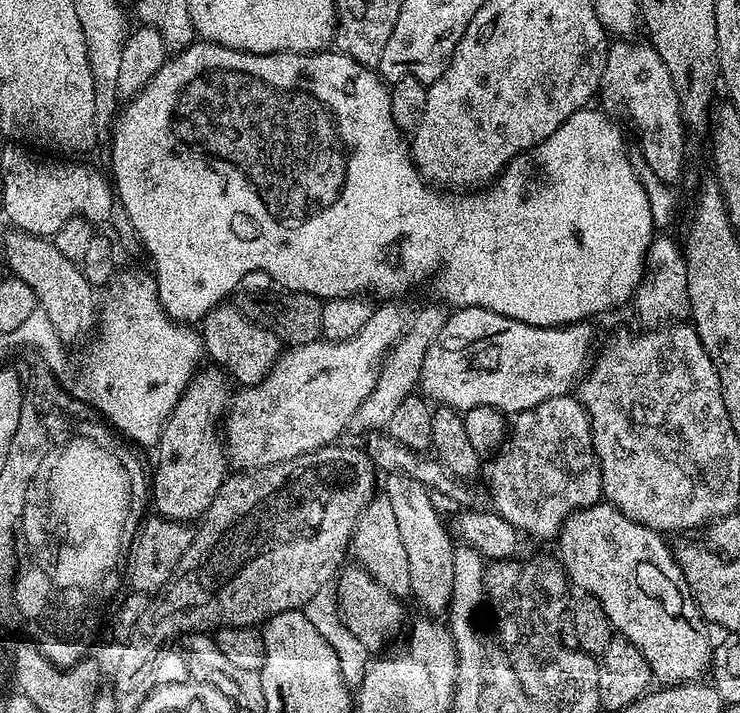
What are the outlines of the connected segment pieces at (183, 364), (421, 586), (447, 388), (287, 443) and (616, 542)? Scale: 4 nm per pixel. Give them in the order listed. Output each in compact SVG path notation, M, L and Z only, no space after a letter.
M140 268L117 271L108 281L106 291L108 297L98 308L100 333L92 352L92 373L74 377L70 392L75 399L77 396L85 400L80 402L89 409L97 408L92 410L119 435L121 432L125 441L153 447L159 445L165 422L201 367L200 333L195 327L168 317L151 271L143 272Z
M392 474L387 477L388 480L385 482L383 481L382 484L382 492L383 495L388 496L390 498L390 506L392 509L394 509L394 515L396 517L396 521L398 521L398 530L402 537L402 542L404 543L404 547L406 549L406 558L410 562L410 574L412 575L412 590L411 595L413 597L416 596L417 600L426 608L429 608L429 613L432 614L440 614L445 611L449 607L449 604L451 602L452 595L454 594L454 554L457 545L454 543L454 536L453 533L450 531L449 525L447 523L443 524L442 521L440 521L440 512L438 509L436 509L436 504L432 499L434 499L433 493L429 490L425 484L422 482L418 482L414 478L410 478L409 476L401 476L399 474Z
M458 308L426 350L419 391L445 408L492 407L505 414L525 412L546 398L569 395L594 360L591 323L539 328L485 308Z
M384 302L373 307L370 322L349 340L318 339L312 344L297 344L278 357L276 363L256 384L239 389L240 393L231 397L226 409L228 436L226 432L226 455L231 467L236 470L265 468L278 462L298 458L307 452L335 444L344 431L349 431L354 414L362 402L376 388L380 369L391 353L392 347L404 337L410 324L410 316L404 313L400 302Z
M601 502L578 510L566 518L560 527L559 563L568 573L569 581L576 584L589 596L602 602L602 610L610 618L613 629L638 646L642 658L650 666L653 677L664 686L690 684L701 679L709 671L714 651L714 640L708 637L709 625L700 614L700 608L686 586L686 578L678 566L673 549L663 535L653 528L642 526L626 514L622 514L613 504Z

